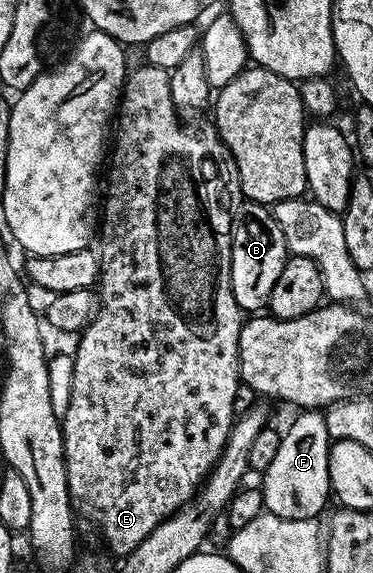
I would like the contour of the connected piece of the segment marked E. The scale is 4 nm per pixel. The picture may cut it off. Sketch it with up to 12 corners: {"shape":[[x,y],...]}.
{"shape":[[170,72],[122,84],[60,415],[117,557],[236,418],[238,178]]}

